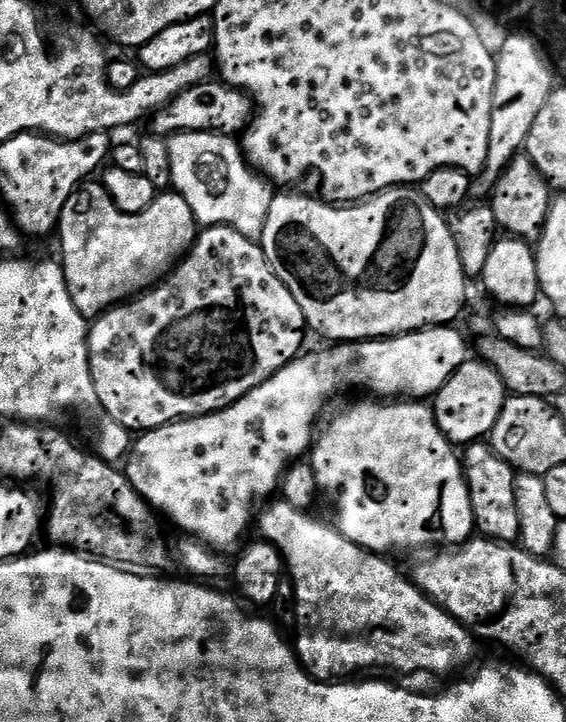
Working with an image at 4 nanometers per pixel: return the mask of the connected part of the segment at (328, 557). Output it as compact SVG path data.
M283 498L277 499L277 504L269 503L264 513L259 513L258 524L260 520L259 534L265 541L272 544L273 547L283 556L283 567L286 569L287 575L291 577L294 586L294 594L297 602L297 620L294 627L294 651L297 660L300 661L304 671L312 677L313 680L321 682L332 682L337 678L348 678L351 672L360 672L363 668L393 668L396 672L437 672L438 675L444 676L447 672L456 672L459 668L464 668L472 660L472 655L476 652L477 637L473 635L469 629L465 628L460 621L455 620L446 609L423 592L418 585L415 584L407 575L404 576L391 564L391 559L385 558L383 555L370 552L368 549L358 546L354 542L350 542L350 538L346 538L340 533L339 528L328 524L324 520L315 520L311 515L311 511L295 508L290 506Z

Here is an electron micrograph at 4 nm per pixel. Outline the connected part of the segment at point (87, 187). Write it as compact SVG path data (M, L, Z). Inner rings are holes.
M85 181L72 192L58 225L67 290L87 320L158 284L183 259L198 235L192 209L174 190L159 193L150 207L130 215L113 202L103 183L94 181Z

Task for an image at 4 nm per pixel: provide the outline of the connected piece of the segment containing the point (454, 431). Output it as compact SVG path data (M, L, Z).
M469 358L436 392L430 407L445 438L454 446L467 446L492 433L505 399L506 389L500 375L483 360Z

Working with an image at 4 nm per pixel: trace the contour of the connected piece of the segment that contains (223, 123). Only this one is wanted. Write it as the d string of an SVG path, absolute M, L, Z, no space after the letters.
M209 78L198 86L190 86L182 94L178 94L158 109L151 117L151 131L157 136L171 138L178 132L219 132L224 134L240 134L248 127L254 111L252 99L247 92L239 88L231 88L216 78Z

